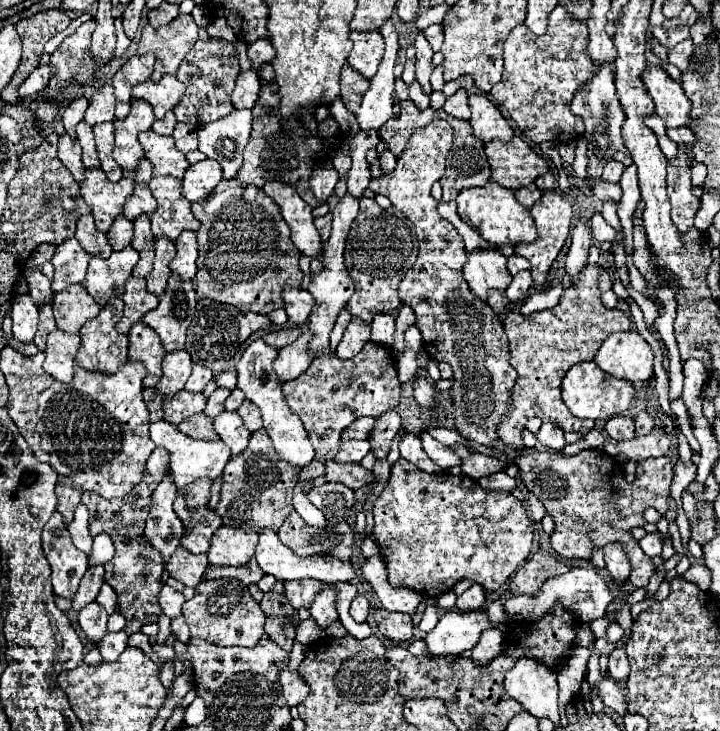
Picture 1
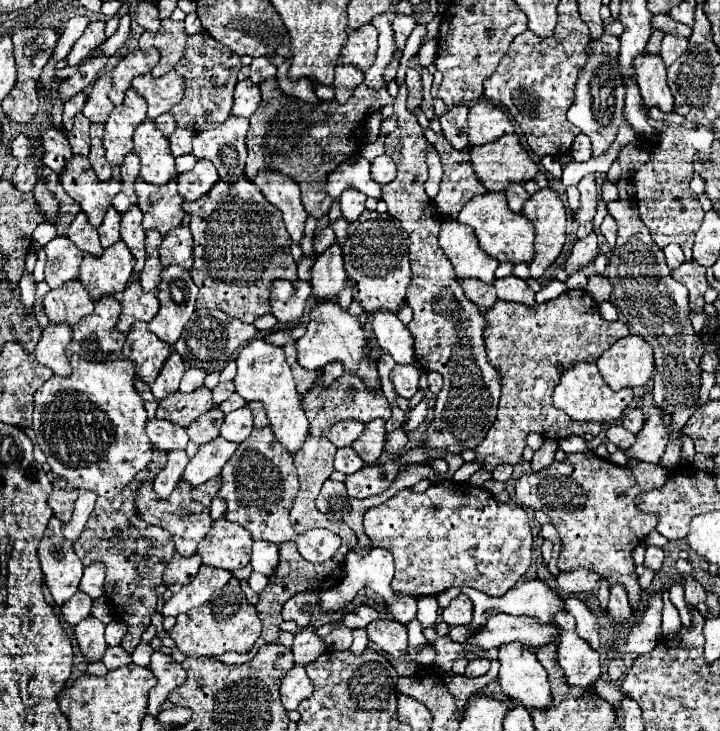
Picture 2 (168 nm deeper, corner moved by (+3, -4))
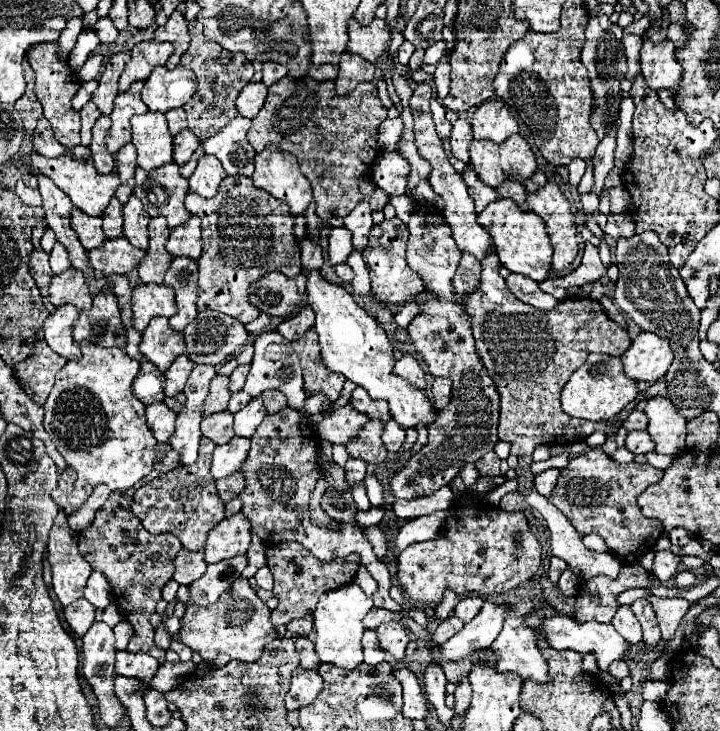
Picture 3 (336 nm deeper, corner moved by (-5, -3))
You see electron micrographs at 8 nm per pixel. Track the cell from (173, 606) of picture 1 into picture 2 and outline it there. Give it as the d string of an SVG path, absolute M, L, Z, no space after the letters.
M200 566L200 574L186 586L182 586L162 608L164 616L178 616L184 614L192 608L198 608L200 604L204 604L214 590L222 588L228 580L232 578L232 574L228 570L222 568L212 568L212 566Z

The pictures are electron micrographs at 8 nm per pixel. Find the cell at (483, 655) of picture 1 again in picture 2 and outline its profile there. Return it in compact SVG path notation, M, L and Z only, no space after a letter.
M478 658L478 660L468 662L464 676L466 676L466 678L478 678L478 676L484 676L484 674L488 672L488 668L490 668L490 660Z

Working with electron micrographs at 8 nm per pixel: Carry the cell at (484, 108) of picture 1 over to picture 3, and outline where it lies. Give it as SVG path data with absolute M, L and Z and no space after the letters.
M488 99L482 103L470 119L474 139L488 139L504 143L510 135L518 133L518 123L500 99Z

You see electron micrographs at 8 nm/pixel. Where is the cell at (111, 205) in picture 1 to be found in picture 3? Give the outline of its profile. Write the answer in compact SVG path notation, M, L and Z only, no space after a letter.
M78 145L74 149L70 149L66 155L62 157L56 157L56 159L48 159L48 157L42 157L38 153L32 153L32 155L26 155L24 157L26 165L30 167L30 173L36 173L36 169L44 175L48 175L68 197L70 201L82 209L84 213L88 215L94 215L94 217L100 217L104 215L110 199L114 197L116 189L120 187L120 177L116 173L108 173L108 175L100 175L92 163L92 153L88 147L84 145Z

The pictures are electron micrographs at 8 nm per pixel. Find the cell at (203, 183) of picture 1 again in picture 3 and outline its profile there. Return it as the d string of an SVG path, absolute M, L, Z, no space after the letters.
M202 155L200 161L198 161L196 171L188 179L190 191L200 195L200 197L210 199L210 197L214 197L218 193L218 187L224 181L224 177L226 177L226 171L222 169L220 161L216 157Z

